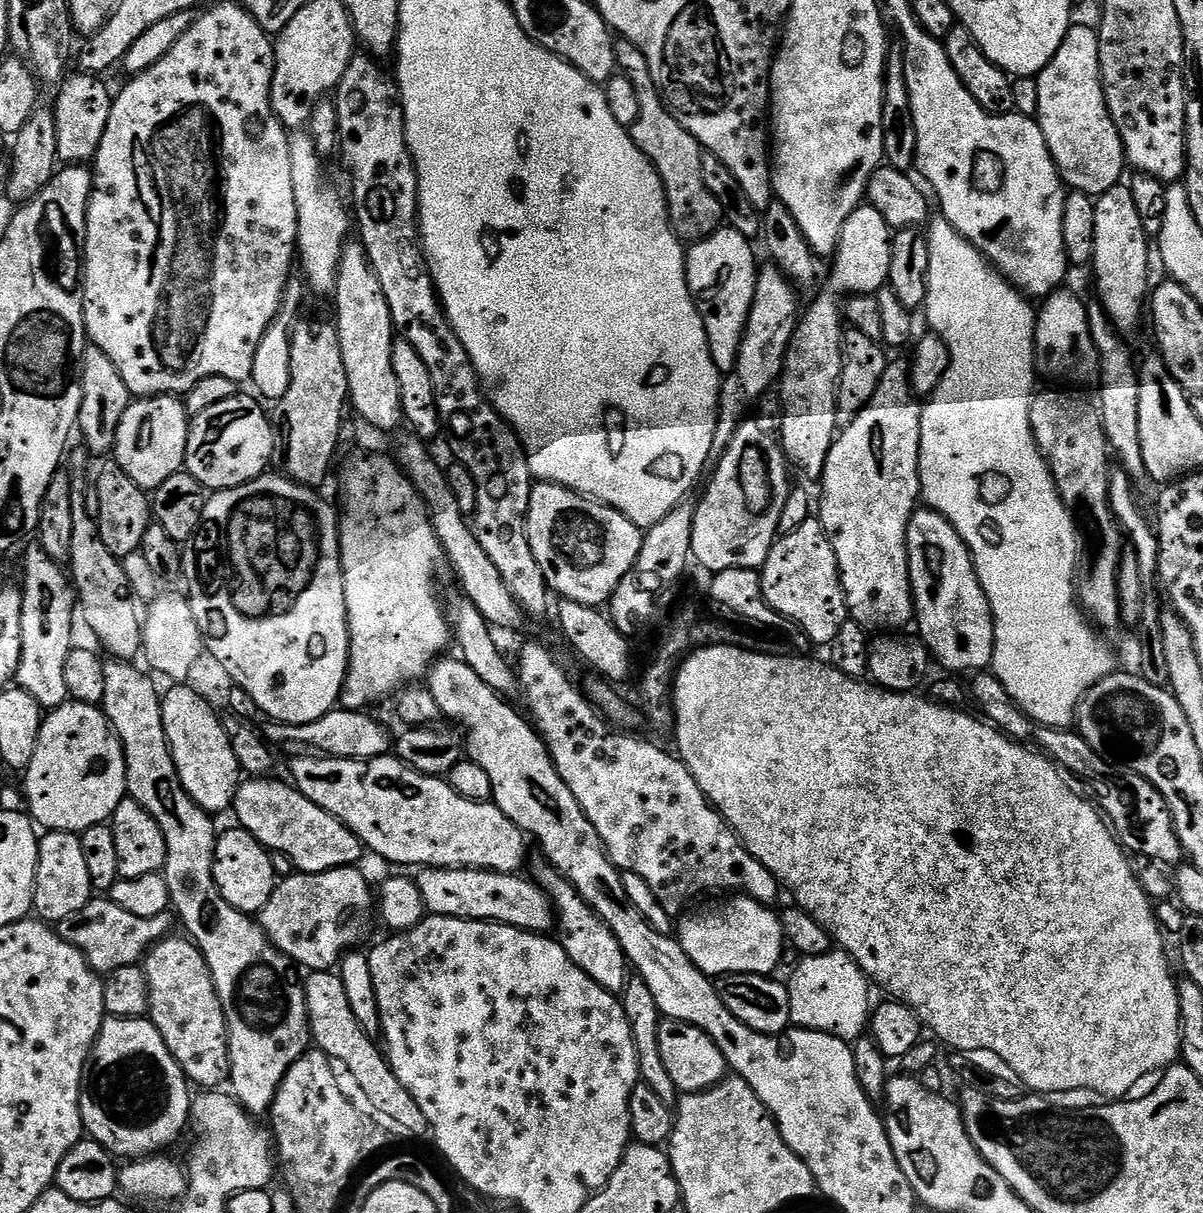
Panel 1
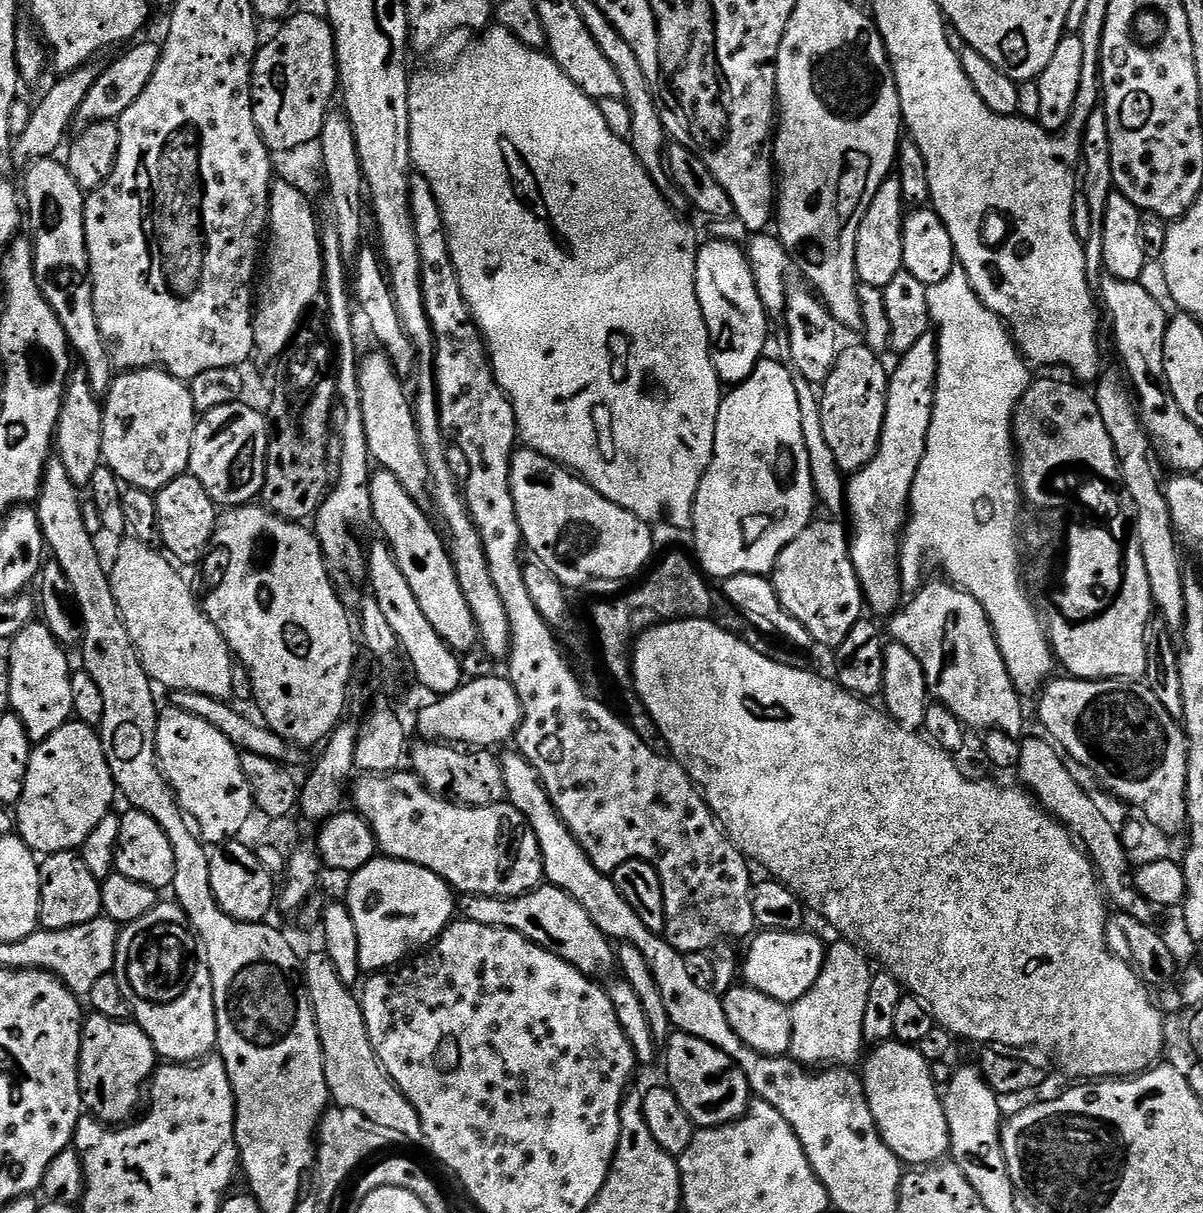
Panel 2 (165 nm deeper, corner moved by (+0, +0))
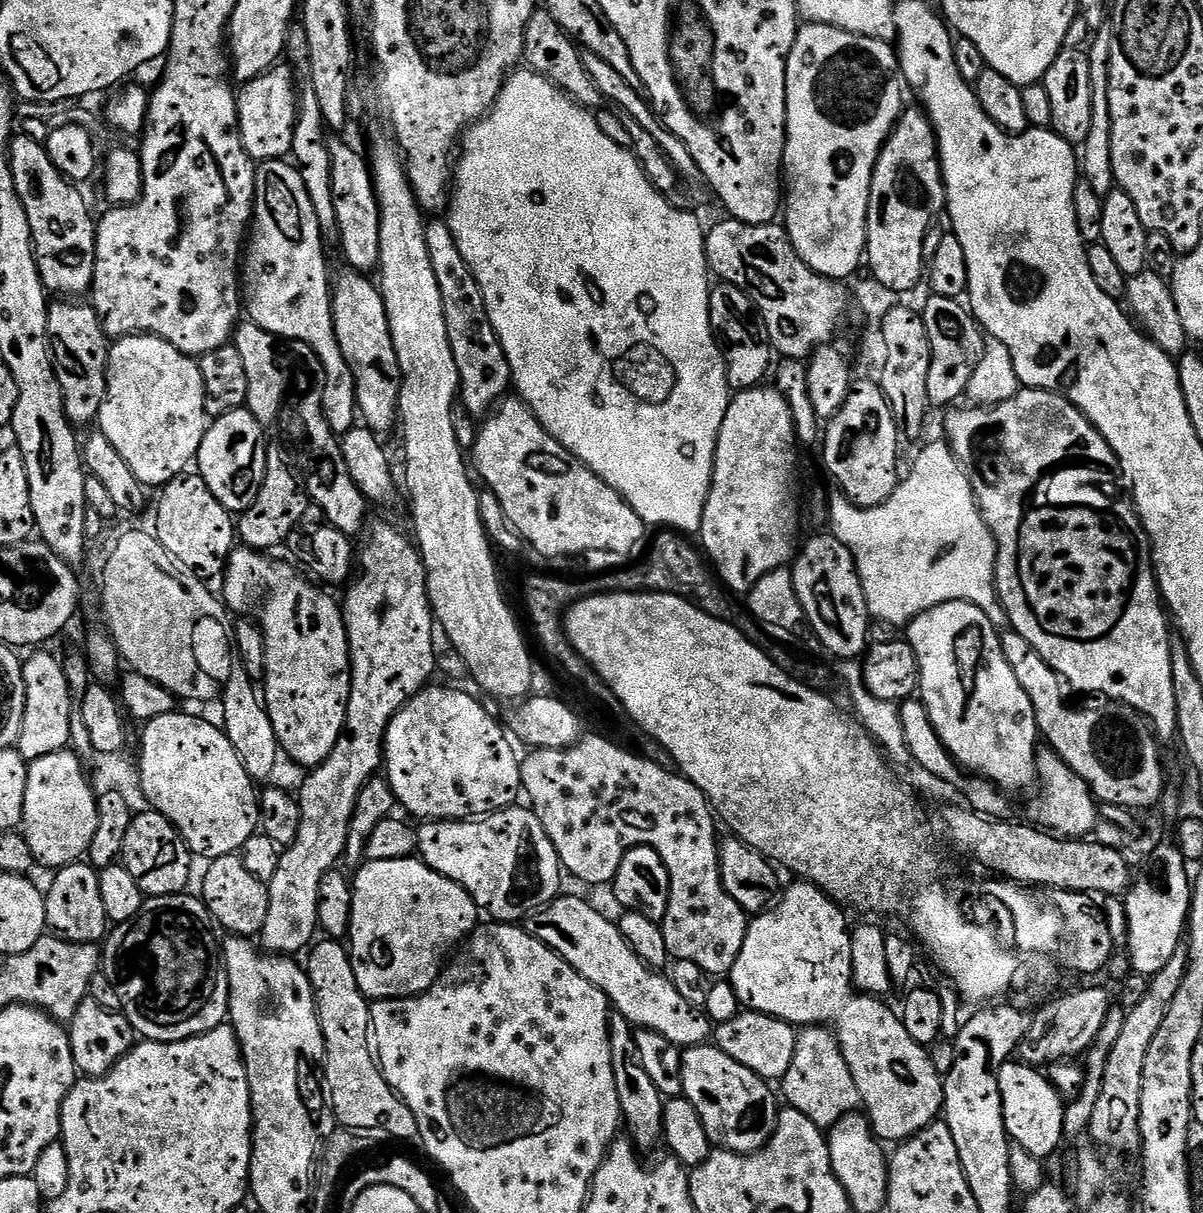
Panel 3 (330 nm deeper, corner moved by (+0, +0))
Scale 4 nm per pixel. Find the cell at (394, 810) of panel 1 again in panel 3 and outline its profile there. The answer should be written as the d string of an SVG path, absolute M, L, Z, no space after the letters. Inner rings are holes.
M513 806L511 808L504 808L501 812L494 812L490 816L485 816L477 820L433 820L431 822L424 822L419 825L420 828L418 828L418 831L416 832L416 847L424 863L427 864L428 867L433 868L438 874L442 874L446 878L458 882L458 886L465 888L474 898L474 902L481 913L488 915L489 912L489 914L492 915L489 917L496 922L523 921L529 914L541 908L545 908L547 904L552 903L552 901L555 900L557 896L561 895L562 892L562 888L560 888L562 865L558 858L558 854L554 850L554 846L546 834L546 830L542 830L542 822L538 822L536 813L532 811L531 807L520 807L521 806Z

